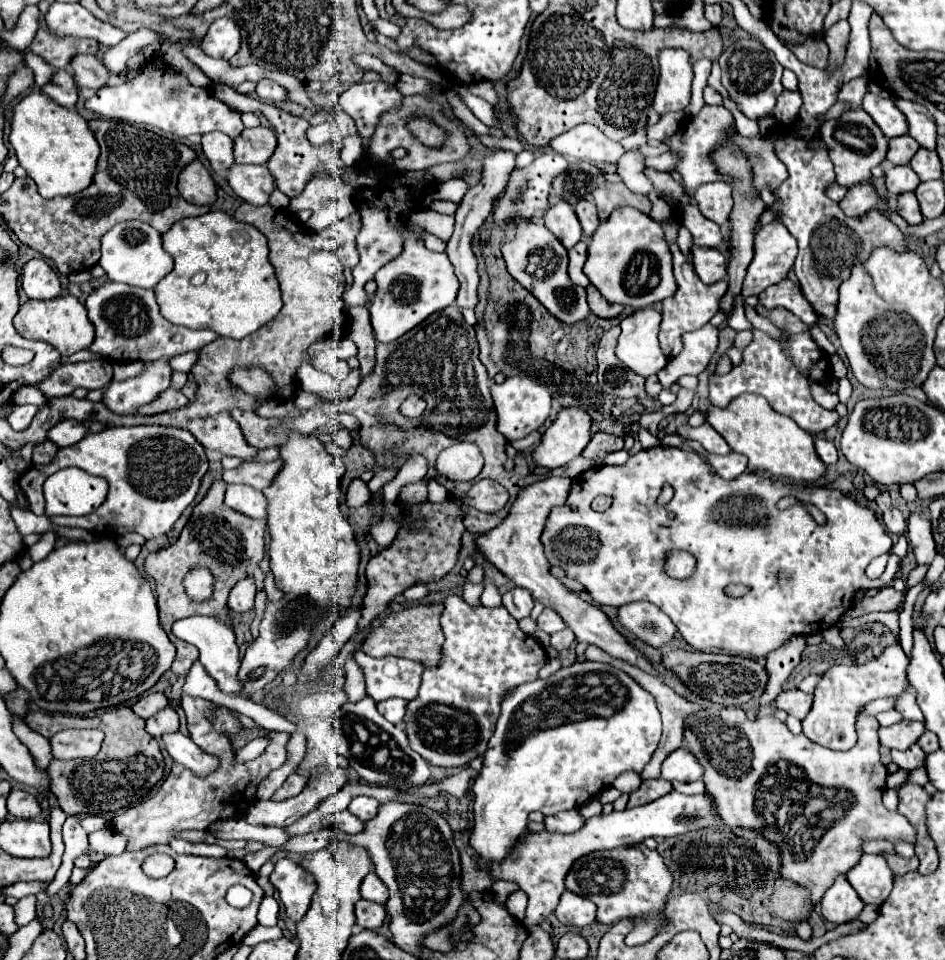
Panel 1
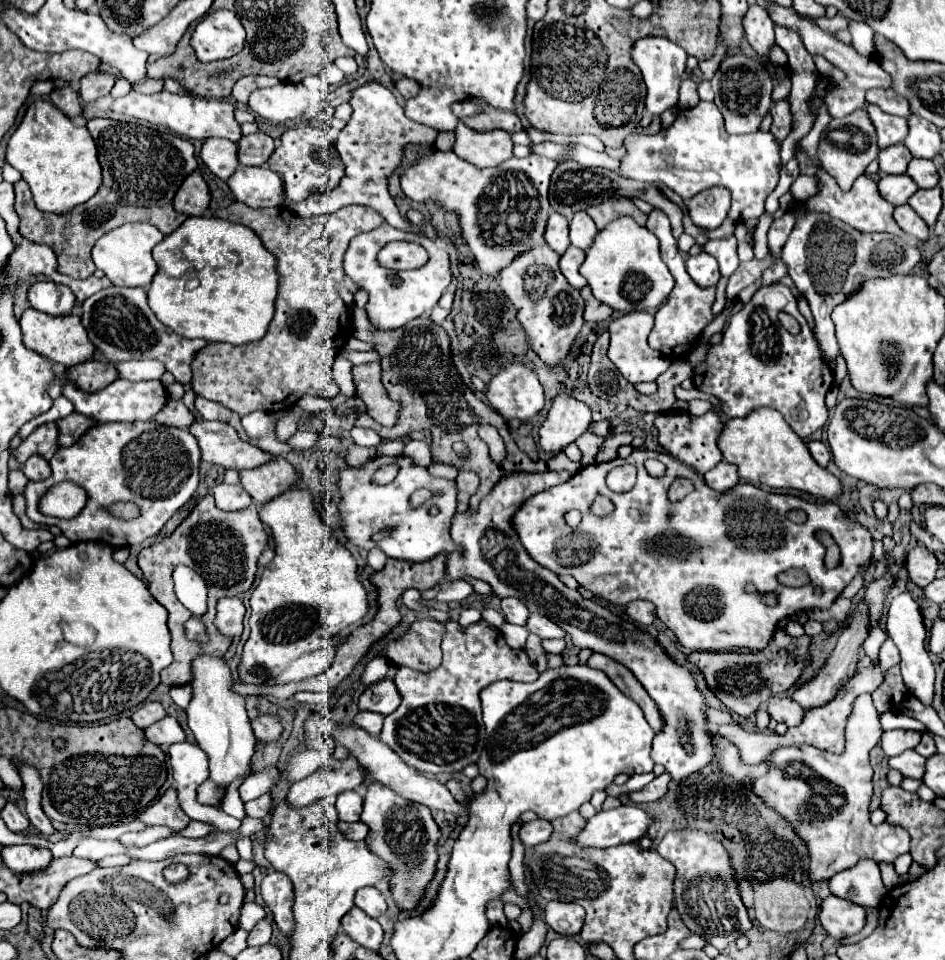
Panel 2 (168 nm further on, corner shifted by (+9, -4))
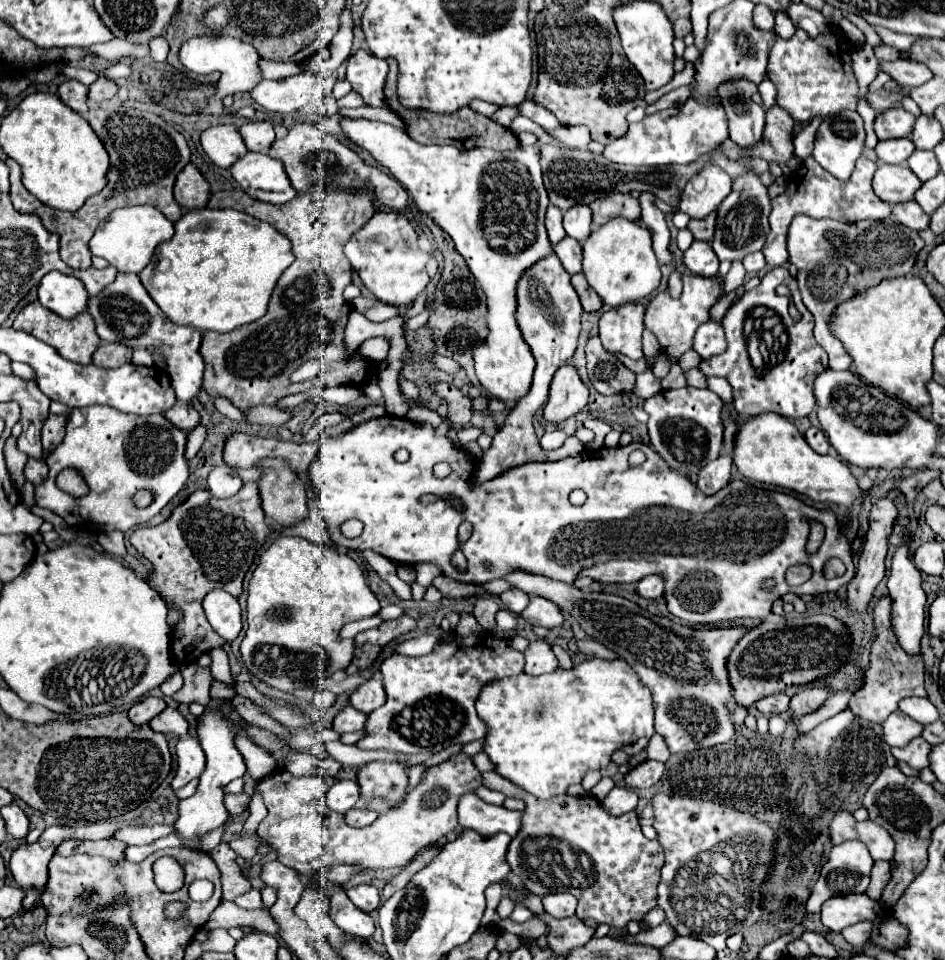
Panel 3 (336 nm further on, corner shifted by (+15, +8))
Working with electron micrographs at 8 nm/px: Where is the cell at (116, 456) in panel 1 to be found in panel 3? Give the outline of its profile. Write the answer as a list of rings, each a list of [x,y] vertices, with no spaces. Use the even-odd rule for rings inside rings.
[[[110,406],[76,408],[68,416],[64,442],[46,458],[50,474],[44,484],[36,486],[36,504],[84,532],[126,532],[150,522],[182,490],[188,480],[184,448],[186,432],[174,428],[160,414],[134,416]],[[70,466],[78,468],[90,486],[90,492],[82,498],[74,498],[56,486],[58,472]],[[142,488],[150,488],[156,500],[152,506],[136,508],[138,512],[130,514],[130,498]]]

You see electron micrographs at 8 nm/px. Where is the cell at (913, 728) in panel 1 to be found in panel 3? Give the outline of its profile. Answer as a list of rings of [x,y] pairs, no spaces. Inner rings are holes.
[[[900,710],[892,712],[892,716],[888,716],[882,726],[884,726],[884,740],[890,746],[906,746],[912,738],[920,736],[924,730],[920,722],[912,720]]]

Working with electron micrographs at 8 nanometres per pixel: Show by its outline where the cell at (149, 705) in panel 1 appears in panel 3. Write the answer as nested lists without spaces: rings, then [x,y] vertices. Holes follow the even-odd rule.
[[[146,696],[140,702],[132,704],[130,708],[130,720],[134,724],[148,724],[154,716],[158,716],[162,710],[166,708],[166,702],[162,698],[154,698],[154,696]]]

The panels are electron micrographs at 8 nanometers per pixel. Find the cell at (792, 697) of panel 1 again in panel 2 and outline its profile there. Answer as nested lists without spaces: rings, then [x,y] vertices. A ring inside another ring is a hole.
[[[774,696],[768,700],[768,712],[776,722],[784,722],[786,726],[798,726],[802,722],[804,710],[798,702],[788,696]]]

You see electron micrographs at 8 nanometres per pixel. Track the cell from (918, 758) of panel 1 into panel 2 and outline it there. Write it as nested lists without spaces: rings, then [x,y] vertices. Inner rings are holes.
[[[906,750],[900,756],[894,756],[888,760],[890,768],[896,768],[898,772],[902,772],[902,776],[916,778],[916,780],[920,780],[924,776],[924,762],[926,762],[926,758],[922,758],[914,750]]]

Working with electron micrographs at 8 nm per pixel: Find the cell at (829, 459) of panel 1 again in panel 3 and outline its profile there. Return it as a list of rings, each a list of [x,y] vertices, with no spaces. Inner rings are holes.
[[[808,428],[808,432],[804,434],[806,442],[818,452],[818,454],[828,454],[828,448],[830,448],[830,442],[826,438],[826,434],[818,428]]]

